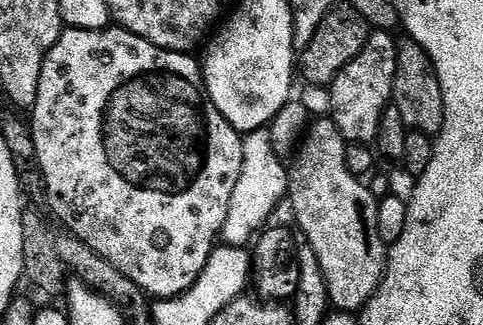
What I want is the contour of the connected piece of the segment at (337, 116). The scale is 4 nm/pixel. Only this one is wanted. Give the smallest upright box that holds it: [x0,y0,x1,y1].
[328,31,398,145]

